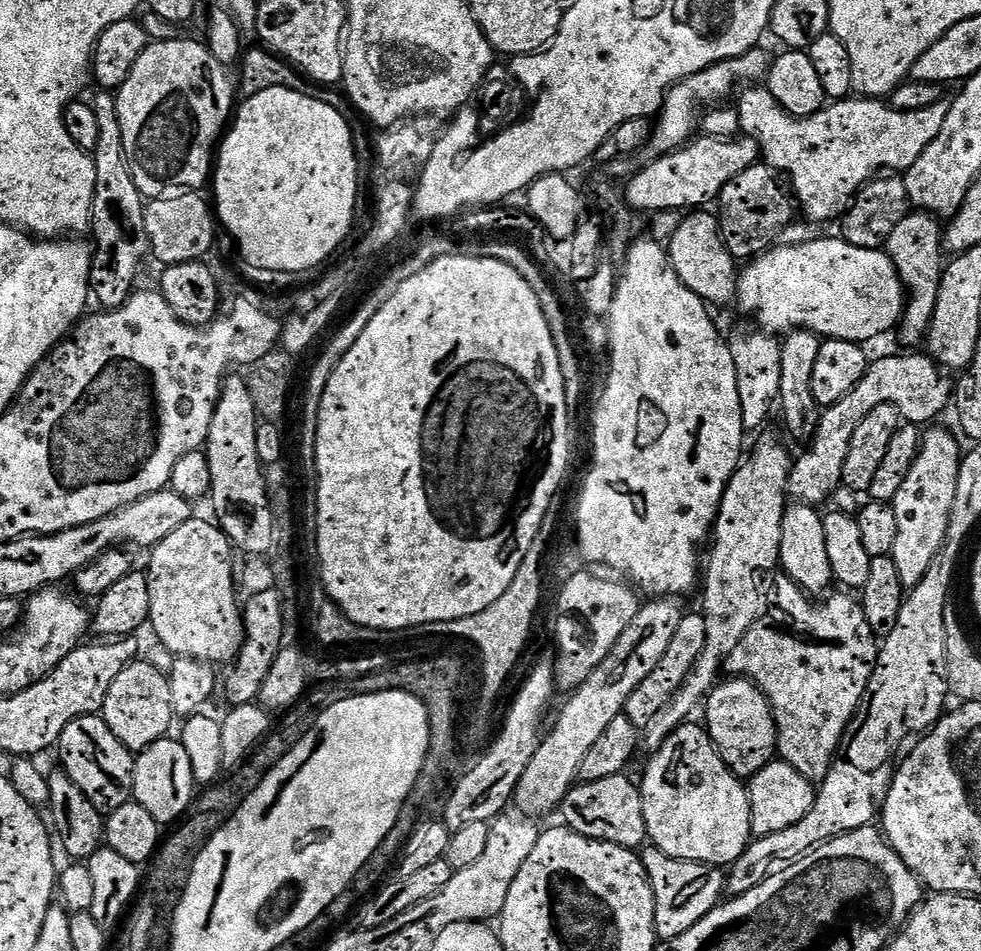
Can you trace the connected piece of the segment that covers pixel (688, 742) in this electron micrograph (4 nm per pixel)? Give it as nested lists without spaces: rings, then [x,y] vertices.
[[[685,722],[679,728],[675,728],[670,734],[670,738],[666,738],[666,742],[659,750],[651,753],[647,758],[648,765],[644,768],[644,780],[639,781],[640,793],[642,794],[642,806],[646,814],[646,830],[648,831],[648,840],[651,847],[662,850],[670,858],[678,858],[679,860],[693,860],[699,864],[715,864],[717,866],[730,866],[735,860],[748,849],[749,844],[754,839],[752,831],[752,803],[748,797],[748,790],[745,781],[741,777],[733,774],[726,766],[726,762],[718,754],[718,750],[714,746],[712,739],[708,737],[707,727],[700,728],[693,722]]]

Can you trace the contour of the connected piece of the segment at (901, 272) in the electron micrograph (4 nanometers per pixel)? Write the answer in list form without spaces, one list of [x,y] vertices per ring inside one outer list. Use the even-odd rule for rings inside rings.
[[[919,210],[909,211],[902,222],[898,222],[894,234],[890,234],[886,245],[886,255],[896,267],[896,275],[906,289],[904,314],[900,317],[898,333],[904,344],[916,344],[925,339],[928,327],[934,318],[934,306],[938,302],[938,286],[942,275],[940,252],[945,251],[942,239],[942,224],[937,217]]]

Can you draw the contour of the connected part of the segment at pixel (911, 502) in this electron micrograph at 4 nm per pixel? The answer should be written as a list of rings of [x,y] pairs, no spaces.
[[[935,428],[928,430],[933,432],[923,433],[918,458],[914,458],[914,466],[910,466],[910,474],[906,482],[902,482],[898,496],[890,501],[894,518],[900,520],[898,538],[894,538],[890,555],[894,558],[894,566],[898,566],[898,574],[902,574],[905,589],[918,586],[918,582],[922,582],[922,574],[930,570],[930,562],[934,562],[934,554],[938,554],[946,538],[946,526],[950,522],[958,490],[962,448],[956,445],[950,433]]]

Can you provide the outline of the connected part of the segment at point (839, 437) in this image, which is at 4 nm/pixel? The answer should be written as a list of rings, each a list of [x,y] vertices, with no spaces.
[[[927,354],[886,356],[877,361],[875,359],[854,390],[846,394],[845,398],[823,409],[819,425],[808,446],[809,452],[793,461],[788,479],[789,497],[797,503],[818,506],[841,487],[842,469],[849,454],[850,439],[863,418],[878,406],[894,405],[900,412],[901,421],[921,426],[931,425],[931,420],[947,404],[949,407],[954,396],[953,381],[948,381],[943,375],[947,376],[940,365]]]

